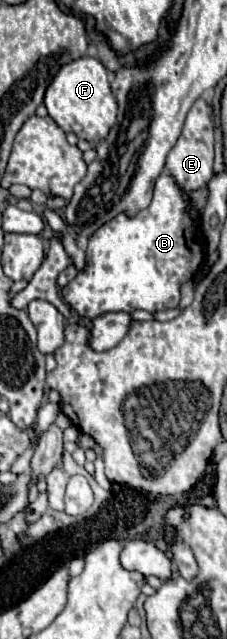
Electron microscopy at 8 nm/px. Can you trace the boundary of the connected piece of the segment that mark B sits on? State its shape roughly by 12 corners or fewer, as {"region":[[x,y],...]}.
{"region":[[182,190],[92,234],[62,288],[90,318],[178,308],[204,262]]}

